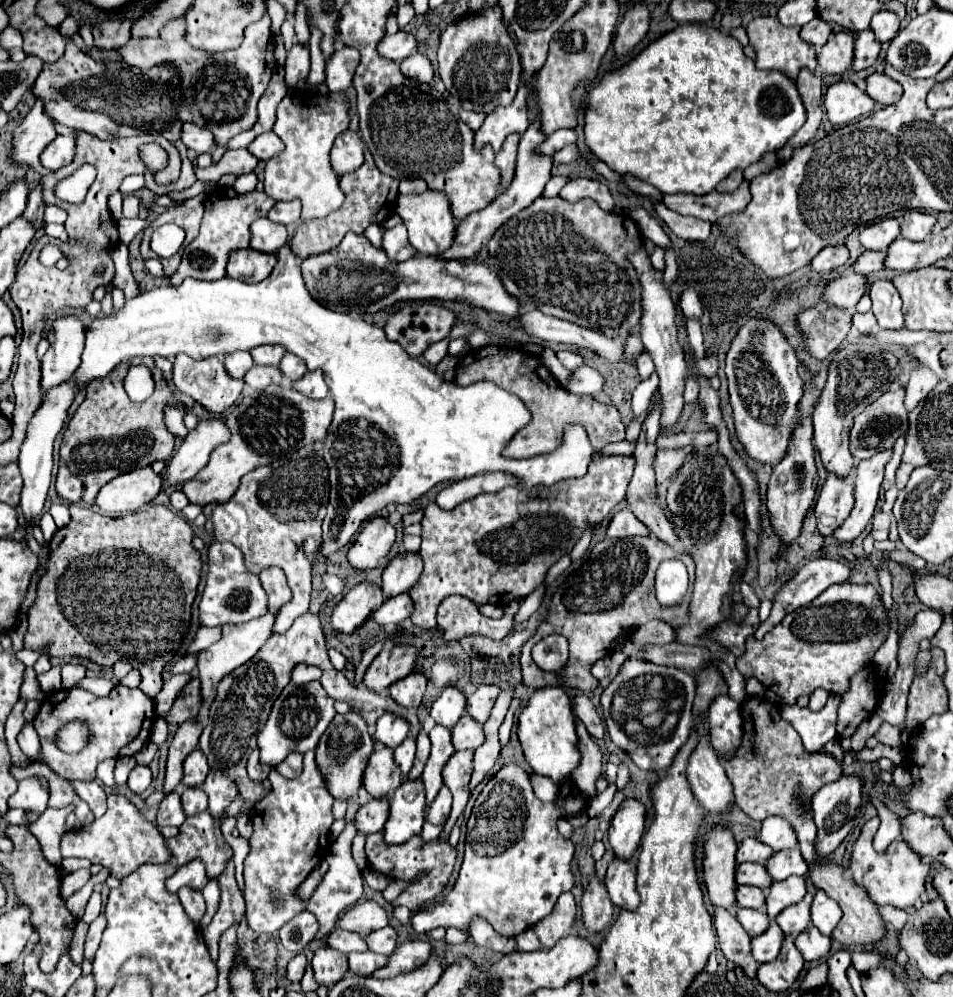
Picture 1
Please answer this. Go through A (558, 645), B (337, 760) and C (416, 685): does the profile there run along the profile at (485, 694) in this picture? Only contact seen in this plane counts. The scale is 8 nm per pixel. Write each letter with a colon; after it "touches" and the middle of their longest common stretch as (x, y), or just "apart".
A: apart
B: apart
C: apart

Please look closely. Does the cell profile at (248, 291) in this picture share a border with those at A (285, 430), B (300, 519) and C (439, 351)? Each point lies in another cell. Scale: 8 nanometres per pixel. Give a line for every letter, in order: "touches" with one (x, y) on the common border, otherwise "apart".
A: touches (332, 417)
B: touches (328, 486)
C: touches (426, 363)

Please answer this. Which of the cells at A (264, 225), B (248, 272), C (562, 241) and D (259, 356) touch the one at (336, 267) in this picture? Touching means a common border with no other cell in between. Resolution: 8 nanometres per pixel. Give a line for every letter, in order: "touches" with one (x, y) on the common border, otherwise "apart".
A: apart
B: apart
C: touches (506, 290)
D: apart

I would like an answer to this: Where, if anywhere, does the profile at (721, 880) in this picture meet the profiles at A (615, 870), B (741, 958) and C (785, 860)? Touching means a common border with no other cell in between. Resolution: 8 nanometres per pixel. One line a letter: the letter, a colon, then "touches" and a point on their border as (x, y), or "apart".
A: apart
B: touches (724, 908)
C: apart

